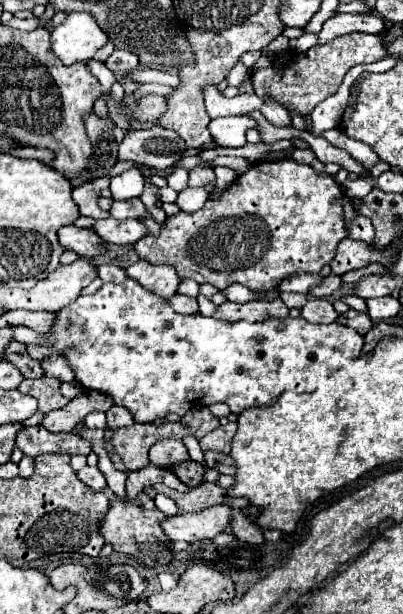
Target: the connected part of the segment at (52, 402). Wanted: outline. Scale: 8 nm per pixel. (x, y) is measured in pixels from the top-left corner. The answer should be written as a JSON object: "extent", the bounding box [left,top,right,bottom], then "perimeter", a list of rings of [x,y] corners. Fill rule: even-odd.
{"extent":[20,378,68,414],"perimeter":[[[38,378],[38,380],[24,380],[20,384],[20,392],[34,396],[38,400],[38,410],[42,414],[48,414],[50,410],[64,408],[68,400],[60,394],[60,380],[58,378]]]}

